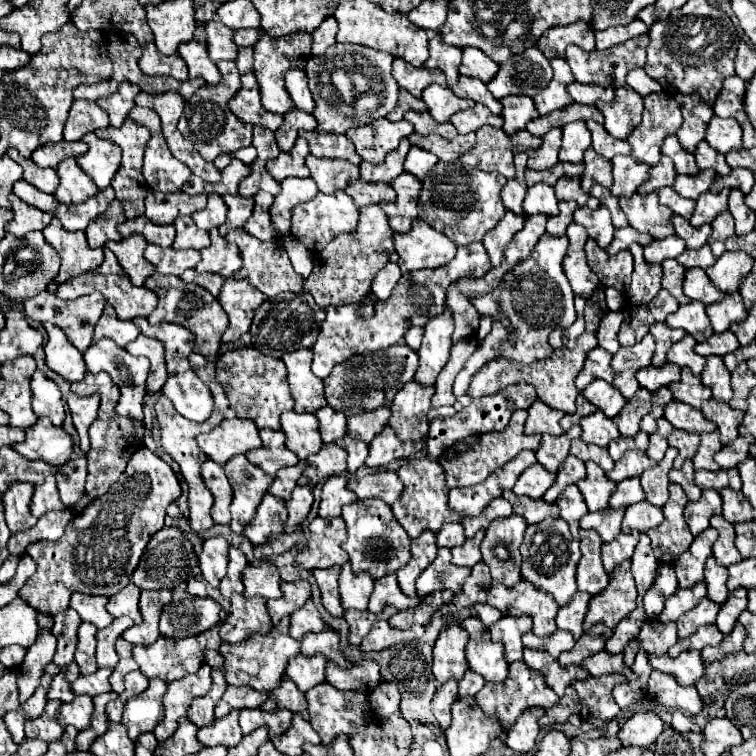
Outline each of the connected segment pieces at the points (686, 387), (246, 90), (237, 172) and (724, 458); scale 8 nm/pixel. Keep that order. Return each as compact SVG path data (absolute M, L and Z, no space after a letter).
M683 368L681 380L671 384L669 390L673 392L675 400L679 400L683 404L689 404L693 408L701 408L701 404L705 400L711 400L711 390L707 386L703 386L701 378L693 376L693 372L689 368Z
M239 48L239 56L237 56L235 62L237 62L243 86L231 98L229 108L243 124L263 126L263 128L275 132L283 124L283 116L271 114L263 108L261 90L259 90L259 82L255 78L255 72L253 72L251 56L253 56L253 48Z
M233 158L233 162L221 172L221 180L213 184L213 190L217 194L237 194L241 180L247 178L249 174L251 174L251 166L241 162L239 158Z
M739 436L737 440L733 440L729 446L723 446L723 448L715 454L717 464L719 464L723 470L735 468L737 464L741 464L741 462L749 456L749 446L751 446L753 442L755 442L755 440L751 440L751 436L747 436L747 438Z

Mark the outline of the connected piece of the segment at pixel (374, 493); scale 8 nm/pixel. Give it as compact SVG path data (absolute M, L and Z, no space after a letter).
M375 472L365 478L351 478L347 482L347 488L357 494L359 500L369 500L369 498L379 498L385 500L389 506L401 496L403 484L397 478L395 472Z

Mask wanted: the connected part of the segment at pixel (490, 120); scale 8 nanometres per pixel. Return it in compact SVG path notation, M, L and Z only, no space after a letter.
M475 104L473 108L467 108L467 110L457 112L451 118L451 124L459 130L459 134L469 134L469 132L475 132L477 128L481 128L485 124L491 124L491 126L501 128L503 126L503 118L497 116L497 114L493 114L485 106Z

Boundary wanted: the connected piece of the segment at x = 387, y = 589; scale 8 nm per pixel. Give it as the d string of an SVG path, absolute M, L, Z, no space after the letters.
M383 576L383 580L375 580L375 590L369 600L369 612L379 614L387 606L393 606L399 612L403 612L415 608L415 604L419 604L419 598L403 596L395 576Z

